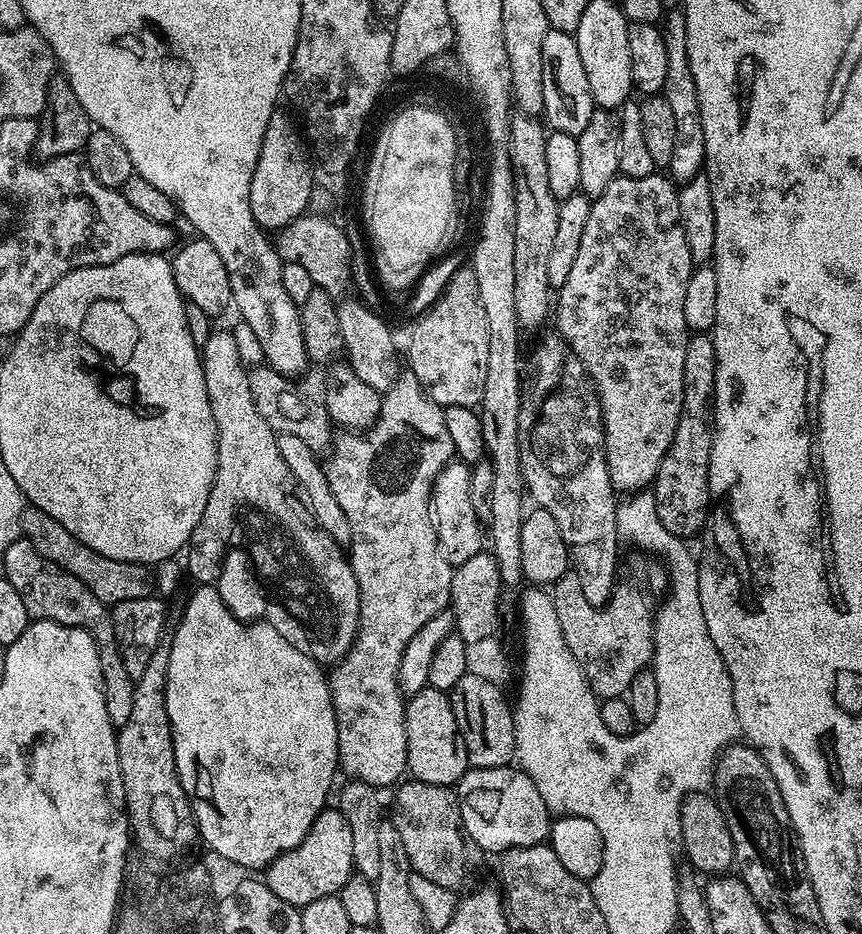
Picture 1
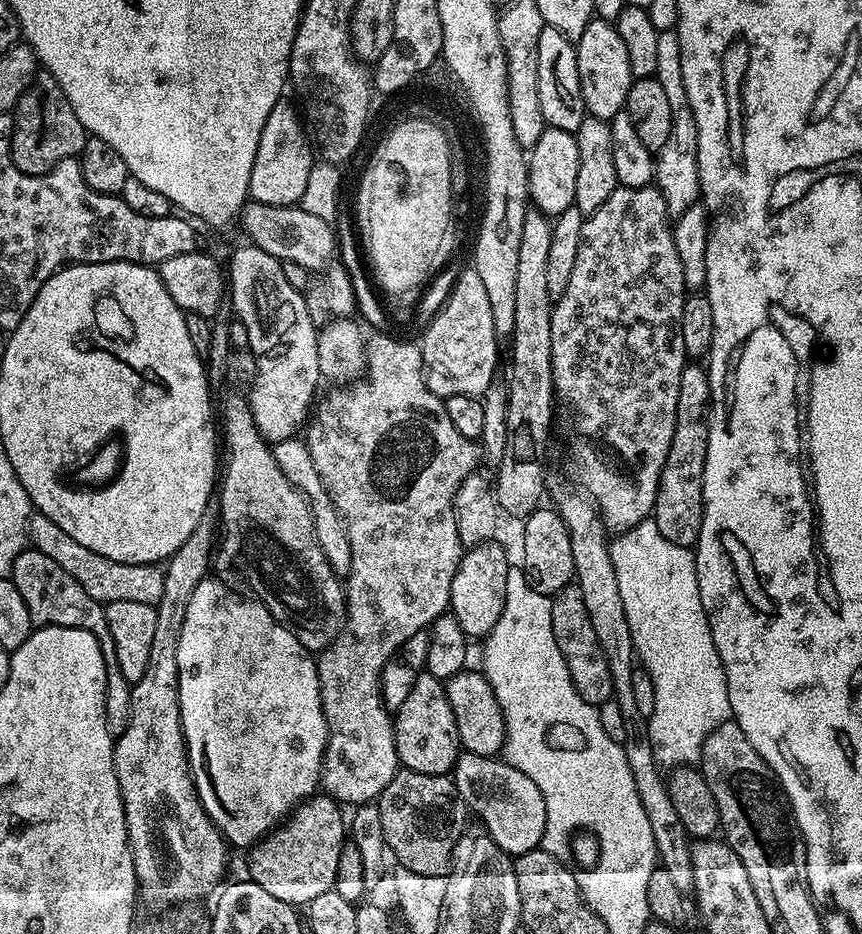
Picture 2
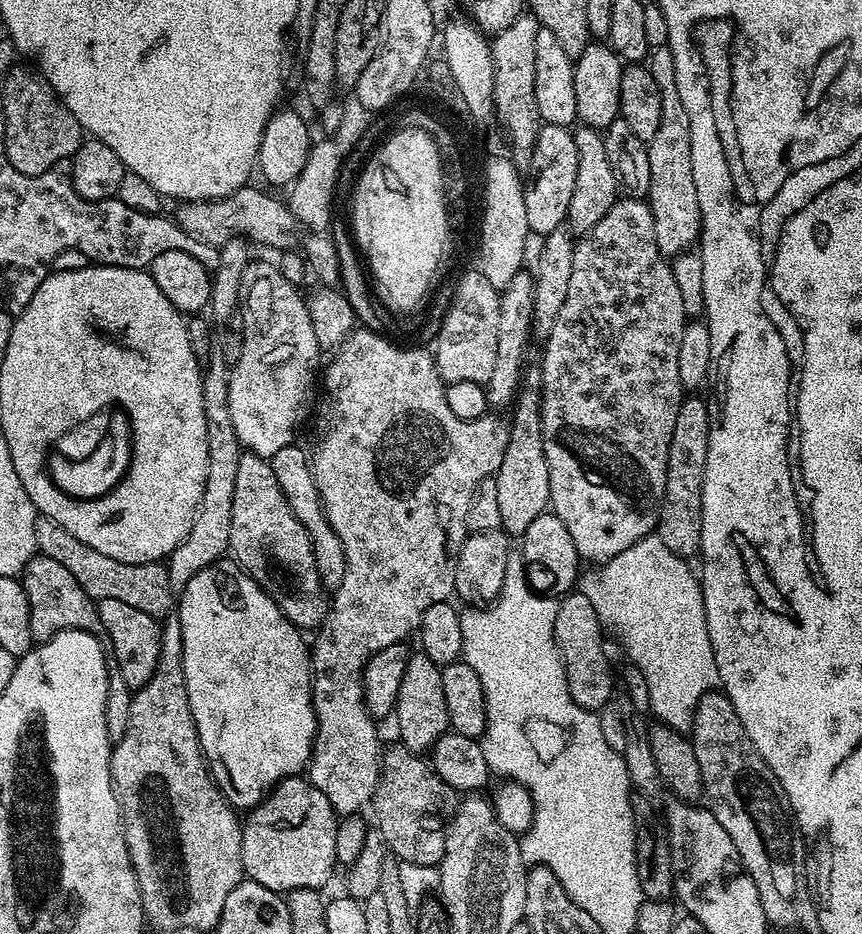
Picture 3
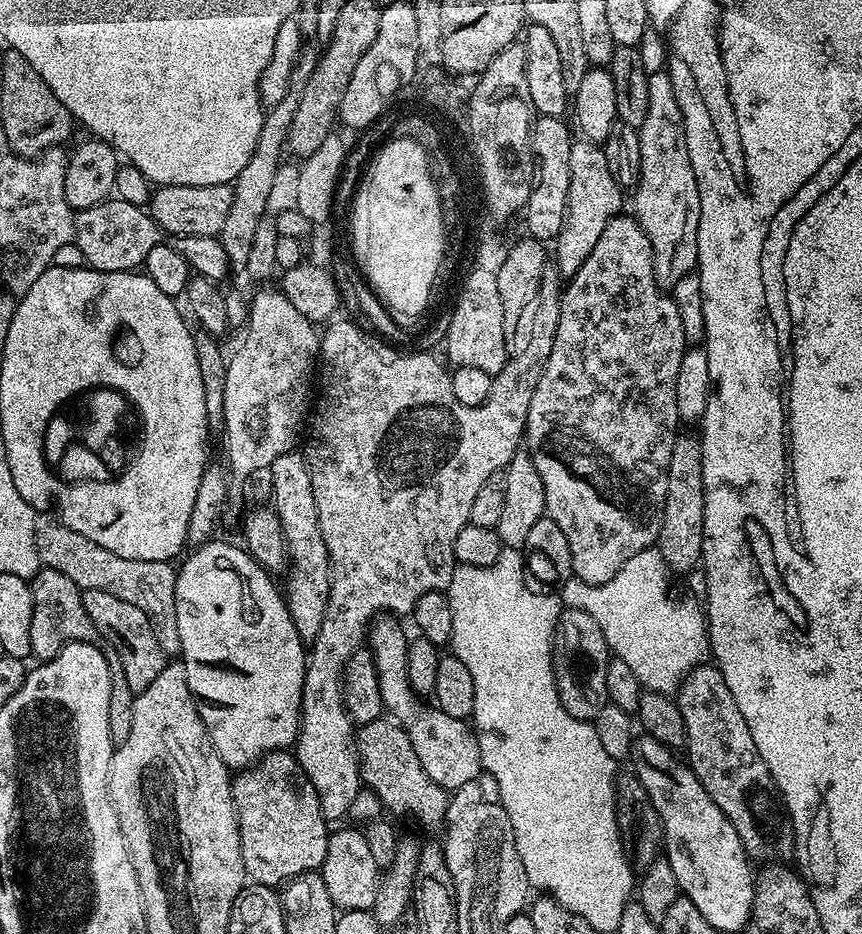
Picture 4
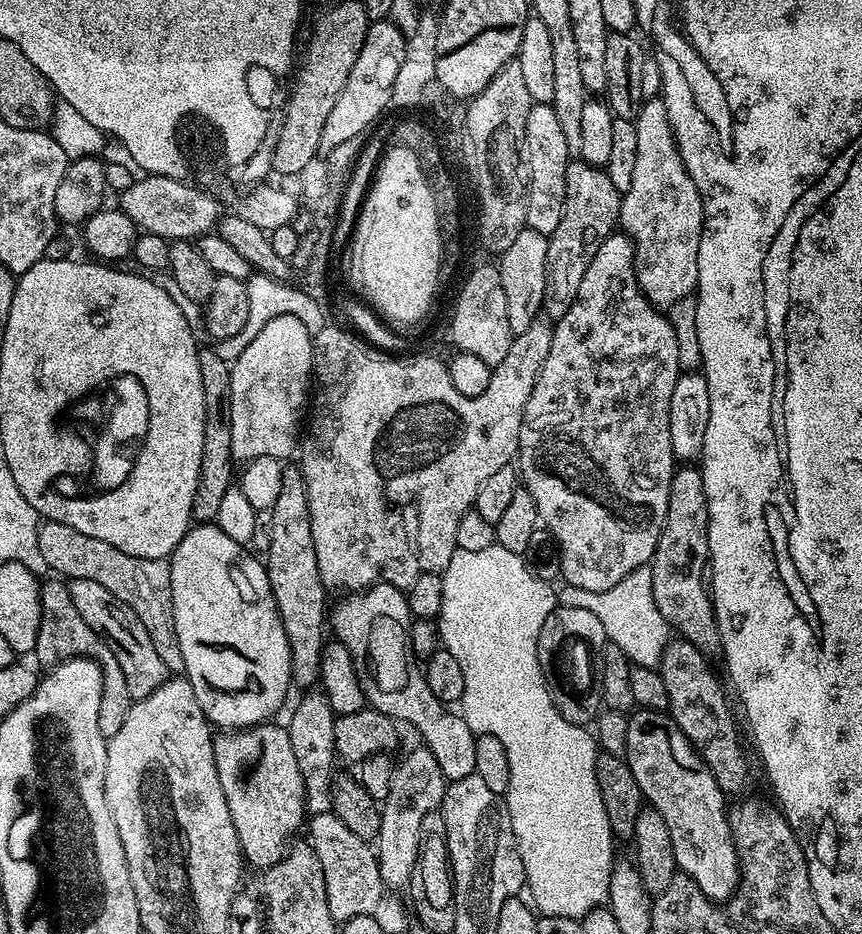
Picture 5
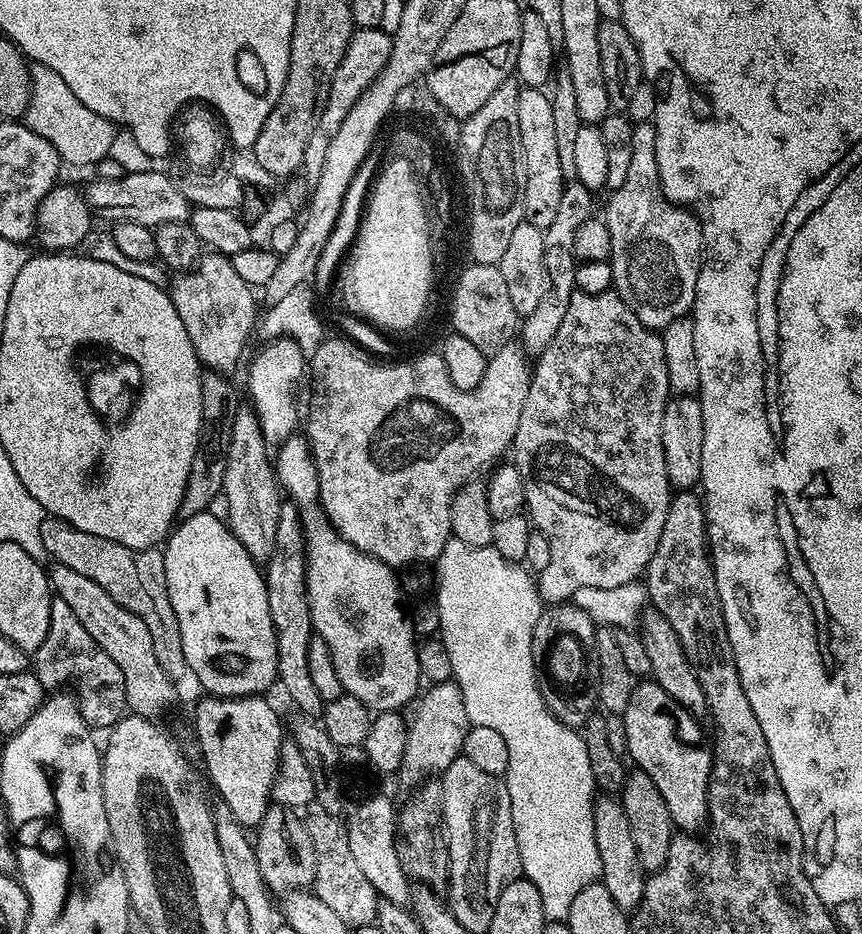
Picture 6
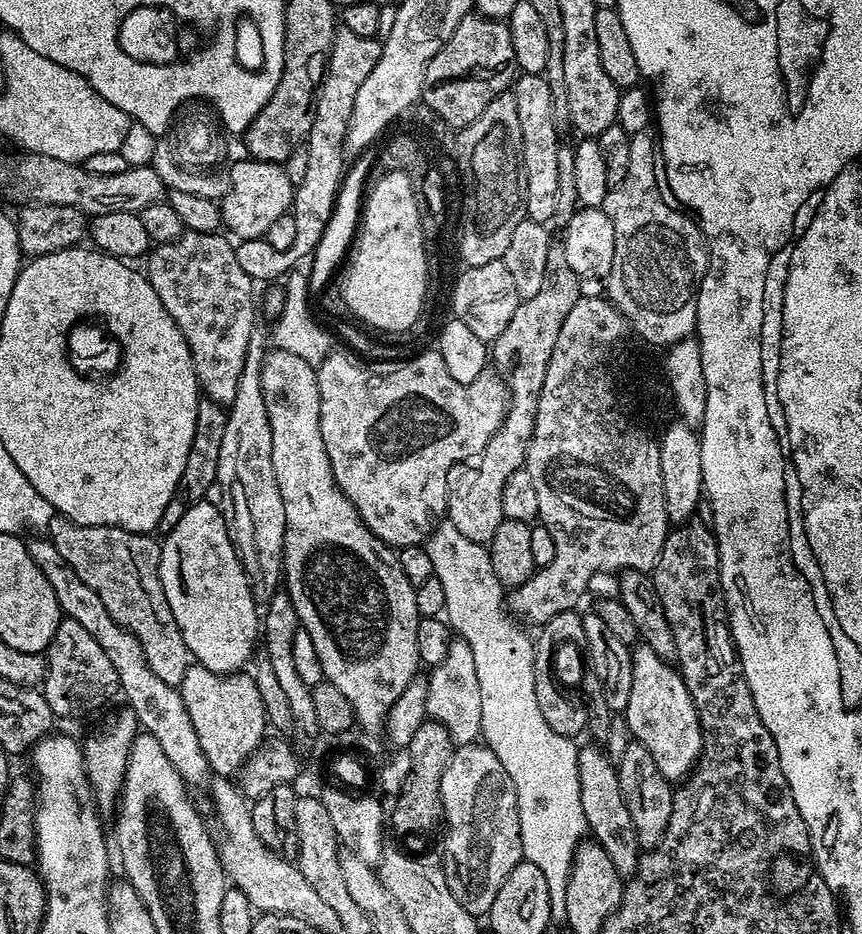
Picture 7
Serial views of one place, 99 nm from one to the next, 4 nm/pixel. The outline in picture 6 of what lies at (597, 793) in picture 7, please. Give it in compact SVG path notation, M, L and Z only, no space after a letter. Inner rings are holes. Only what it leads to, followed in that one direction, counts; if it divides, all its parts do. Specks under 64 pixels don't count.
M612 794L597 795L596 804L592 809L594 810L594 842L598 842L598 858L600 859L600 880L606 886L606 890L610 890L614 902L618 902L620 909L626 914L631 914L642 902L646 873L642 862L638 862L638 850L634 847L634 838L630 834L630 818L626 818L626 810L619 799Z

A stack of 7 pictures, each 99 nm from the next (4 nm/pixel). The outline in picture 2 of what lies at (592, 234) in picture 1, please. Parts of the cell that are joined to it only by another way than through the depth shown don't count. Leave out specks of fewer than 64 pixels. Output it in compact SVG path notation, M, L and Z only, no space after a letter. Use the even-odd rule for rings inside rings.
M617 186L610 194L610 198L606 198L606 202L598 206L598 210L594 210L590 216L585 216L582 238L578 242L578 258L574 258L574 271L570 274L570 282L552 306L550 354L554 366L554 386L557 397L561 401L568 400L569 406L572 407L572 429L568 432L568 464L572 467L573 478L581 484L577 485L591 496L600 517L604 519L605 529L612 534L630 530L638 526L638 522L653 515L662 478L662 466L666 466L666 454L670 454L670 442L674 438L674 418L678 418L678 386L686 363L682 340L682 314L686 289L682 278L682 262L678 259L678 246L674 244L672 237L673 227L666 198L660 193L659 188Z

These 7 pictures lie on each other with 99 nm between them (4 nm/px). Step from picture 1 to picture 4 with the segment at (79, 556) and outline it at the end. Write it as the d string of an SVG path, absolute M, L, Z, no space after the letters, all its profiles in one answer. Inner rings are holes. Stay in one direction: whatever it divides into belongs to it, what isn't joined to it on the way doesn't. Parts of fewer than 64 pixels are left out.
M37 514L34 518L34 546L38 546L38 558L43 567L66 574L66 578L70 578L70 582L77 584L80 589L106 590L106 594L114 594L114 598L122 598L122 602L130 602L130 606L141 608L146 618L150 618L150 630L154 630L154 638L158 638L158 646L164 651L165 657L180 656L176 613L177 569L169 561L138 562L134 558L118 558L118 554L98 546L98 542L90 542L90 538L78 534L78 530L70 530L65 524L61 524L55 514Z

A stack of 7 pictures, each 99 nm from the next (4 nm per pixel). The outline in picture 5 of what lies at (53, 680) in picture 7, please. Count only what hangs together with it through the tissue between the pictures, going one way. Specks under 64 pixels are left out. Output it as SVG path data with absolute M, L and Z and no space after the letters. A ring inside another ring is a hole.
M60 578L51 579L45 579L40 585L40 621L35 663L41 669L44 667L44 670L51 670L67 660L93 660L102 670L102 704L98 706L98 730L102 730L105 738L118 734L134 702L130 698L130 689L126 686L126 674L122 674L122 666L118 666L114 650L110 650L110 646L106 646L106 642L102 642L102 638L98 638L98 634L94 634L90 626L86 626L82 614L78 614L70 599L67 583Z

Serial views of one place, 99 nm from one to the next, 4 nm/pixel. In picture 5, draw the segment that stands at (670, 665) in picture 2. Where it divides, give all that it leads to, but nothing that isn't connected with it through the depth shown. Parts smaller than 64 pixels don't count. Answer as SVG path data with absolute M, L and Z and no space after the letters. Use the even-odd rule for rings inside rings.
M645 566L626 574L626 578L622 578L622 582L618 582L618 586L610 586L610 590L595 592L581 588L575 589L574 600L575 603L582 606L582 610L590 610L590 614L598 614L598 622L602 622L602 626L606 630L608 643L618 646L618 650L622 650L622 654L626 654L626 658L632 661L635 667L656 668L659 665L670 639L670 629L654 602L651 567Z

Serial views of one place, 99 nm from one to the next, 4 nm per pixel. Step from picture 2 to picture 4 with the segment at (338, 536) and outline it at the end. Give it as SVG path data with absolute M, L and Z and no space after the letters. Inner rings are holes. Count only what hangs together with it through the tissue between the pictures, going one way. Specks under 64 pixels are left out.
M293 450L274 458L266 476L272 479L270 507L282 526L284 546L288 549L288 589L285 587L282 595L290 610L294 630L298 630L301 640L310 642L318 638L318 629L326 614L332 563L328 560L326 542L322 542L322 526L318 526L318 510L314 506L314 486L310 486L310 470L303 451Z

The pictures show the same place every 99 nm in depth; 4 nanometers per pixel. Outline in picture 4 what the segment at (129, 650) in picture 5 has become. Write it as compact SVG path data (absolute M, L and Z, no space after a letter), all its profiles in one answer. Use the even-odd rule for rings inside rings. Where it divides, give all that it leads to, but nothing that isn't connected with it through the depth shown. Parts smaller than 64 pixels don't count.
M83 589L86 614L90 614L90 622L98 626L101 641L113 644L118 650L118 658L122 658L122 670L126 674L126 682L130 682L130 690L135 694L146 690L158 674L162 674L166 663L164 651L158 646L158 638L154 638L154 630L150 630L150 618L138 606L130 606L130 602L122 602L122 598L114 598L114 594L106 594L106 590Z

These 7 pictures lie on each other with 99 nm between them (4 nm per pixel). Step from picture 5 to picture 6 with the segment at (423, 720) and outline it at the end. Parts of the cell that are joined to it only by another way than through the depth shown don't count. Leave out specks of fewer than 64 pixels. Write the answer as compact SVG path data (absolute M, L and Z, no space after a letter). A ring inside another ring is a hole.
M293 434L279 445L277 452L280 453L275 453L274 471L279 487L286 493L287 499L295 504L304 527L304 596L310 606L313 633L326 642L330 658L334 658L334 670L338 670L338 678L347 695L358 698L370 710L403 709L403 704L412 695L417 695L412 676L418 673L418 637L412 629L409 605L404 605L406 593L401 577L388 564L358 550L332 529L320 506L318 470L307 439L303 435Z

